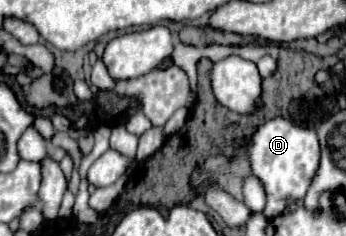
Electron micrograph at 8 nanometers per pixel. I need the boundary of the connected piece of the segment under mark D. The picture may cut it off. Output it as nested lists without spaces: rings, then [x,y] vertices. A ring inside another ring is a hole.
[[[274,117],[254,131],[252,139],[246,145],[246,155],[250,159],[254,175],[264,181],[266,197],[268,197],[264,213],[270,219],[282,213],[284,205],[280,205],[280,199],[300,199],[306,195],[318,171],[320,145],[318,145],[316,131],[298,127],[292,121],[286,121],[282,117]]]

